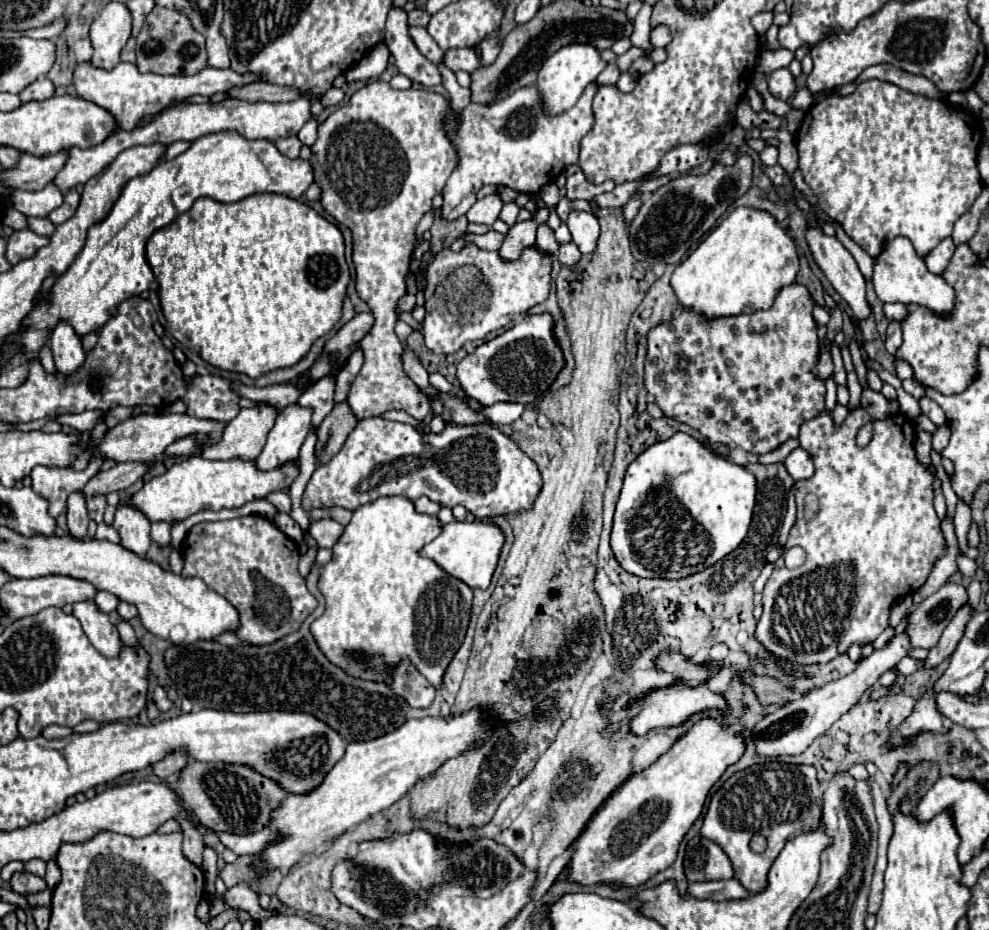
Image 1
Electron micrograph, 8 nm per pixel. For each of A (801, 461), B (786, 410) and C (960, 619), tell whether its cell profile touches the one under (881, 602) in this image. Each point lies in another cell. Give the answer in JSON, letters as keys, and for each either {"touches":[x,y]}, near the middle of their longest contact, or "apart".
{"A":{"touches":[812,463]},"B":{"touches":[808,421]},"C":"apart"}

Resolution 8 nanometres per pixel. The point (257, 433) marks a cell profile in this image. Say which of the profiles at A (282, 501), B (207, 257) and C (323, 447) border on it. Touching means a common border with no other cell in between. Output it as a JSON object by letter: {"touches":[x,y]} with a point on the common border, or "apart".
{"A":"apart","B":"apart","C":"apart"}

